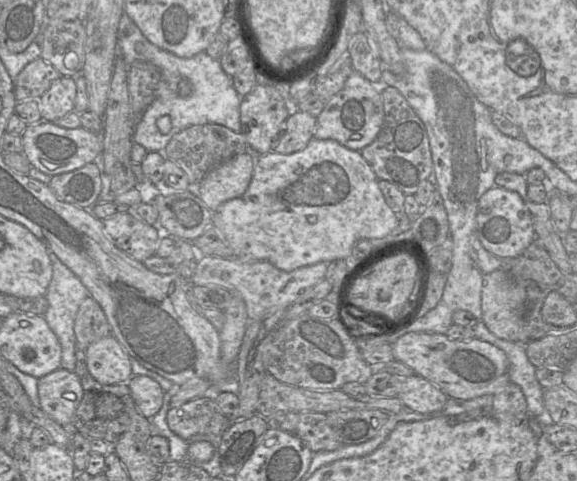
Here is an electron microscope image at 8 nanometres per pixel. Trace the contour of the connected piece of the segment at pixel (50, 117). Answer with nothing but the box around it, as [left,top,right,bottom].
[38,76,76,123]

